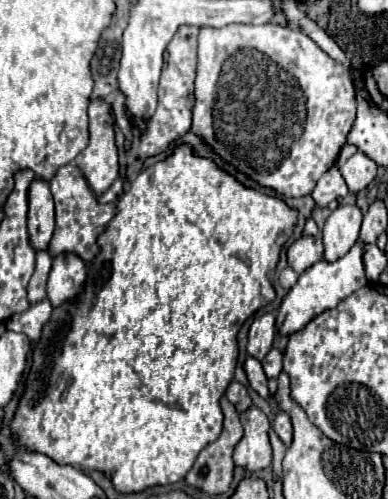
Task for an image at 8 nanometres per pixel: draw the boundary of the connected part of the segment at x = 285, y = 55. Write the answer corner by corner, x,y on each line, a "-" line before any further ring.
231,24
223,28
201,28
199,30
199,64
197,64
197,78
195,78
195,108
193,108
193,132
203,136
207,144
213,146
213,150
233,164
239,172
247,174
261,186
269,186
277,190
279,194
287,198
299,198
309,194
317,180
335,164
341,146
347,142
347,134
353,128
355,122
355,86
349,78
349,72
345,70
343,64
335,62
329,54
325,54
307,34
293,30
289,26
279,26
279,24
263,24
263,26
249,26
249,24

